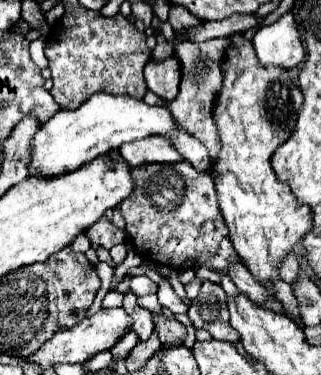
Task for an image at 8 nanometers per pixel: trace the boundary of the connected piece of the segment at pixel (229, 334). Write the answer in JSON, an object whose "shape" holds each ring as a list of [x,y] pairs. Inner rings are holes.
{"shape":[[[204,282],[200,294],[192,300],[188,310],[188,318],[192,320],[194,328],[204,328],[212,334],[214,340],[230,342],[244,354],[244,348],[238,344],[238,332],[230,326],[230,314],[226,304],[226,294],[218,284]]]}

